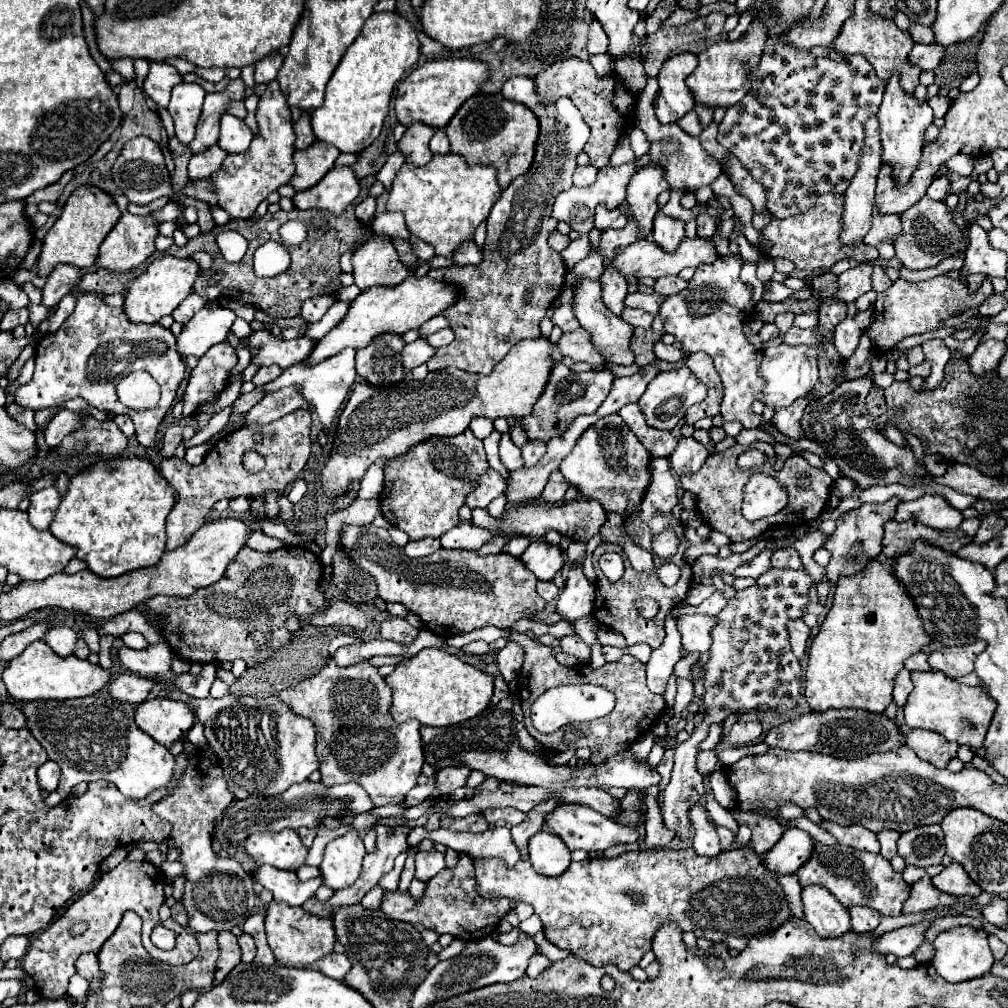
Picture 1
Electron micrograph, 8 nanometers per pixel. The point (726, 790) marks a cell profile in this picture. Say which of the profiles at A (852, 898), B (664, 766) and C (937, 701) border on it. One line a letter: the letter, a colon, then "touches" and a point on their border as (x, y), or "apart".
A: apart
B: apart
C: apart

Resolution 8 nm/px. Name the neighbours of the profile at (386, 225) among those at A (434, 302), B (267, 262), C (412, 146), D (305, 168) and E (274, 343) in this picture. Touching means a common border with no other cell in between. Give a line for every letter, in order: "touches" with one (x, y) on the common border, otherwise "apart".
A: apart
B: apart
C: apart
D: apart
E: apart

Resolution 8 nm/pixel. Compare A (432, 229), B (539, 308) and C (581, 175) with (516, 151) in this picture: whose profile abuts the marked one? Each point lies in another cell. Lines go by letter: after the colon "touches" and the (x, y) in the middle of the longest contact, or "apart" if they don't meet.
A: touches (479, 164)
B: touches (537, 135)
C: apart

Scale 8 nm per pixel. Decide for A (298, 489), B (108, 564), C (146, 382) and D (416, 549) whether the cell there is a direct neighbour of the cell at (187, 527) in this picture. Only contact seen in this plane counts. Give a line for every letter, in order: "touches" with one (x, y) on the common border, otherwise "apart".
A: touches (288, 489)
B: touches (172, 506)
C: apart
D: apart

